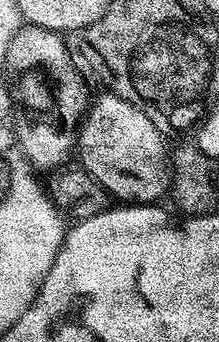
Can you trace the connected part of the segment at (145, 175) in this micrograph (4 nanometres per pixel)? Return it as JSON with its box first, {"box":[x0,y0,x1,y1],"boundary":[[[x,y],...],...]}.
{"box":[77,94,171,206],"boundary":[[[106,94],[99,101],[90,105],[85,123],[79,129],[77,141],[77,160],[80,160],[82,171],[89,173],[98,184],[107,191],[108,197],[119,202],[130,202],[135,206],[151,206],[162,196],[168,195],[171,186],[171,166],[169,147],[163,141],[164,133],[158,128],[142,107],[135,107],[117,95]]]}

